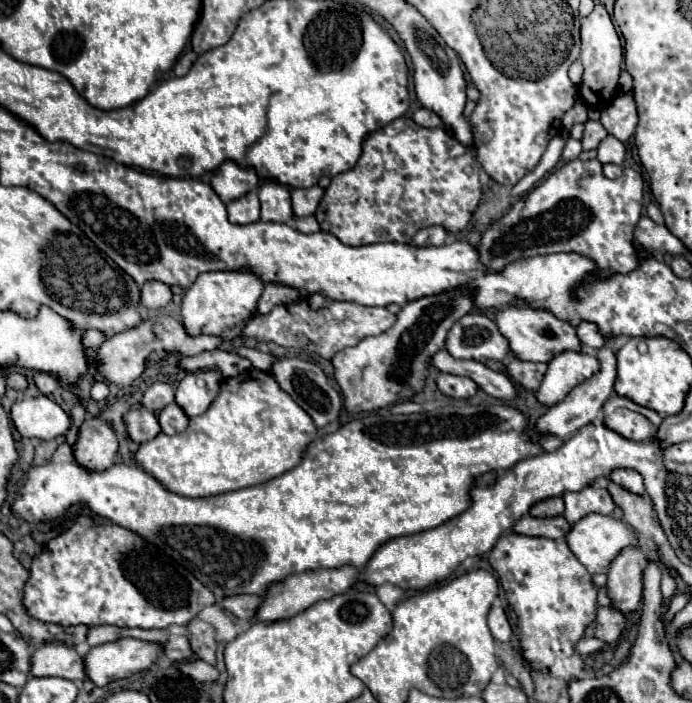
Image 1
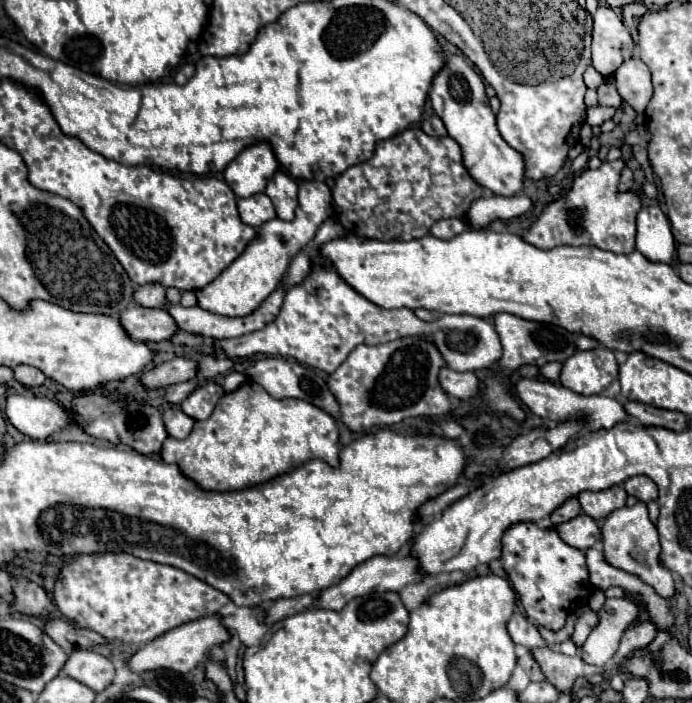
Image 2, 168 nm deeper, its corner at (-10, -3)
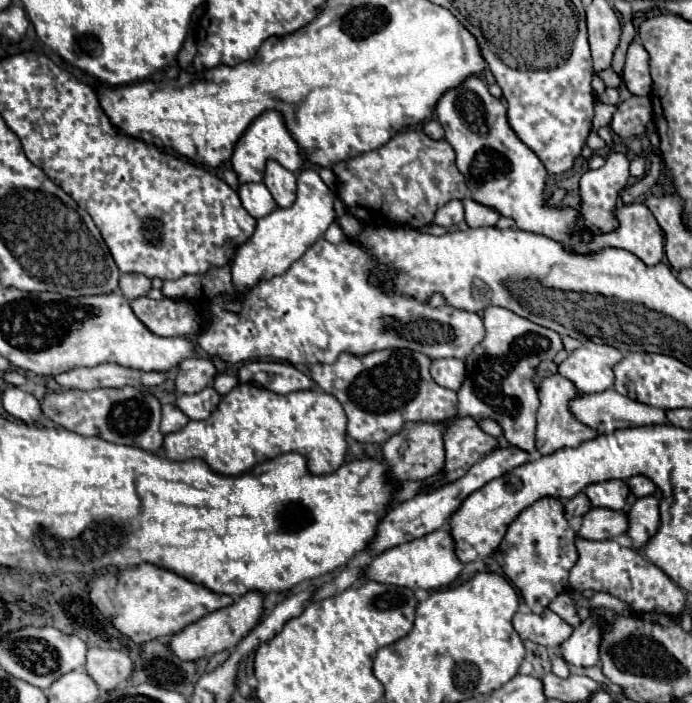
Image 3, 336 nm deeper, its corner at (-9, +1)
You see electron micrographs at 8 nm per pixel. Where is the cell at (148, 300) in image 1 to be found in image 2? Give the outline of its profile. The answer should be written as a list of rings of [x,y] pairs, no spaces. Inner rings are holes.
[[[142,284],[134,290],[134,300],[146,308],[162,308],[166,304],[166,292],[160,284]]]

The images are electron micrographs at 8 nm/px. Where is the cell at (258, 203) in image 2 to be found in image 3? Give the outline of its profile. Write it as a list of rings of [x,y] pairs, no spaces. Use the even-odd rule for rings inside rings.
[[[241,184],[239,188],[239,198],[243,208],[253,216],[253,218],[263,218],[269,212],[277,208],[273,196],[269,194],[265,184]]]

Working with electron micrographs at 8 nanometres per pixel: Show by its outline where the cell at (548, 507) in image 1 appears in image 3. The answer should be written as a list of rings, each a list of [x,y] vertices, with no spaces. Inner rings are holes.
[[[577,494],[575,498],[571,498],[567,504],[565,504],[565,518],[569,520],[571,528],[573,528],[573,522],[579,522],[583,518],[583,514],[589,510],[589,498],[585,498],[585,494]]]

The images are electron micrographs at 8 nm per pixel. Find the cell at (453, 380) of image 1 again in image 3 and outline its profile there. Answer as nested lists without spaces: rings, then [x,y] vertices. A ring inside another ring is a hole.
[[[455,358],[433,360],[431,376],[439,386],[457,392],[461,388],[463,380],[465,380],[465,362],[463,360],[455,360]]]

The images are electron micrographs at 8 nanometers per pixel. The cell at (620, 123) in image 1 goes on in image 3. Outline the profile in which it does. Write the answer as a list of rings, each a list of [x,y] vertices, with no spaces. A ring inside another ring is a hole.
[[[473,198],[463,200],[465,204],[465,222],[469,228],[477,228],[477,226],[495,226],[497,220],[501,218],[501,214],[495,208],[489,208],[481,202],[475,202]]]

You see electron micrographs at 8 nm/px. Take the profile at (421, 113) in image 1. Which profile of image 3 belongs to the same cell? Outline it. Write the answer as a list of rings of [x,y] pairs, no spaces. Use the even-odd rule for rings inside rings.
[[[429,120],[429,122],[425,122],[423,132],[429,134],[433,140],[441,140],[441,138],[443,138],[443,126],[441,126],[437,120]]]

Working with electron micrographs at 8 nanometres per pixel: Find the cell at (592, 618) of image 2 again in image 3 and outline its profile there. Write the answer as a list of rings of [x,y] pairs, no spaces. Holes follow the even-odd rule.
[[[559,594],[551,604],[549,608],[559,614],[565,622],[569,622],[573,628],[577,628],[581,624],[581,618],[577,614],[577,608],[575,608],[575,600],[569,596],[569,594]]]

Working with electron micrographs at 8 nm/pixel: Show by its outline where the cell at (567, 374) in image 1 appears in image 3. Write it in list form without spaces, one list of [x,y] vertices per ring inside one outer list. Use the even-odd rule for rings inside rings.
[[[585,342],[559,364],[559,374],[583,392],[603,392],[613,386],[613,366],[621,360],[621,352],[613,346]]]

